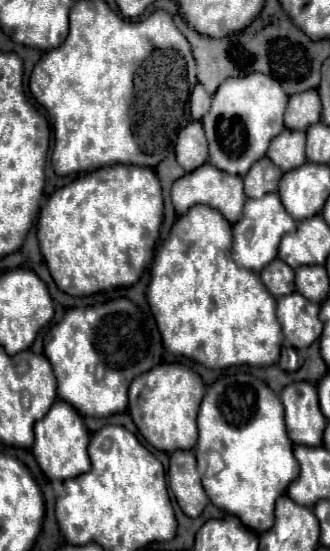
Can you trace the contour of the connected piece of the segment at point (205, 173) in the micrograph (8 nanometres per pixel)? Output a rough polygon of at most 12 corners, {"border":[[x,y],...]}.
{"border":[[210,162],[178,178],[178,214],[196,204],[216,208],[230,224],[242,216],[242,178]]}

